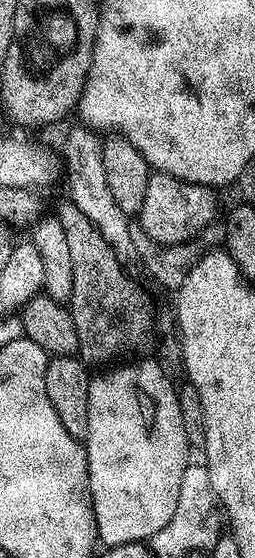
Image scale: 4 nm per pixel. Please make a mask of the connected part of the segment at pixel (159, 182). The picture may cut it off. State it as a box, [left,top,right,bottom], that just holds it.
[138,173,217,246]

